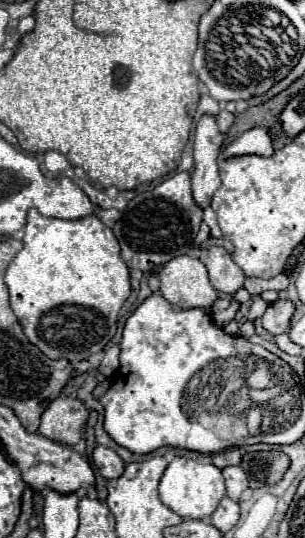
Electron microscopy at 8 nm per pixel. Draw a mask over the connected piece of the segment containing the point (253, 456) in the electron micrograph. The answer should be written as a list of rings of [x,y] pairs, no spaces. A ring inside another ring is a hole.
[[[259,451],[259,453],[245,453],[241,467],[249,477],[249,487],[257,489],[263,485],[277,485],[285,471],[289,469],[289,457],[279,451]]]

